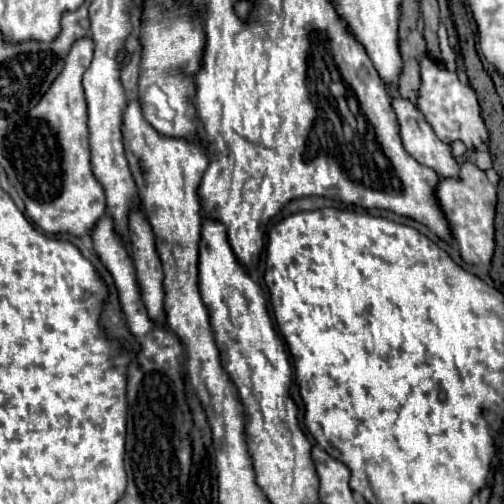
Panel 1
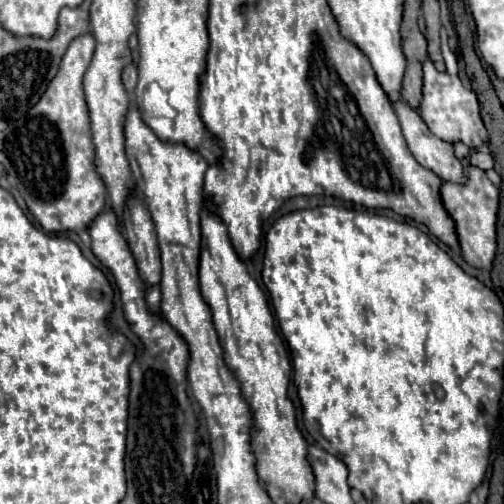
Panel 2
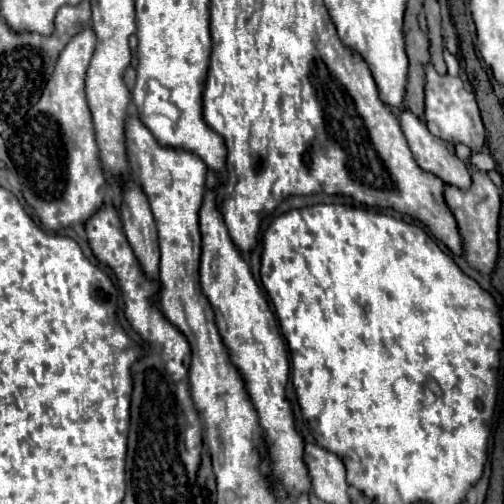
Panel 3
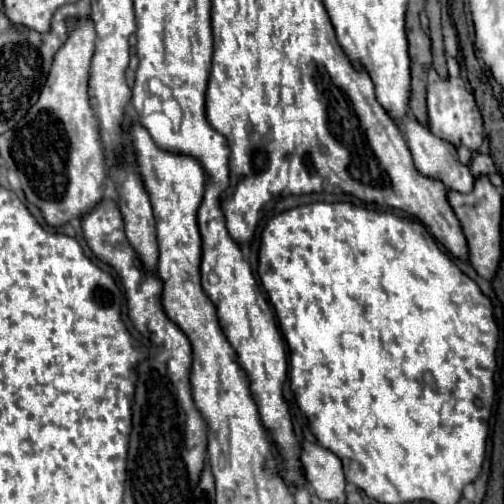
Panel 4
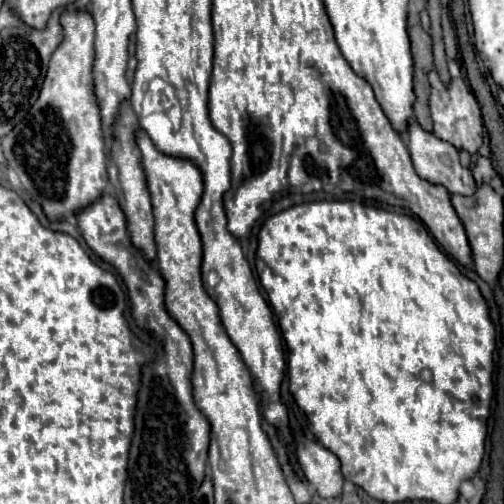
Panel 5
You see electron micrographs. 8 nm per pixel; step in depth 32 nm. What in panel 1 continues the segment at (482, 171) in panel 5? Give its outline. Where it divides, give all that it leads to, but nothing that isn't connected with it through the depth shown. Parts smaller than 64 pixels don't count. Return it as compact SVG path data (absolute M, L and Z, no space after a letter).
M470 150L466 154L466 160L472 162L472 164L476 164L476 166L480 166L482 170L492 168L492 156L490 156L488 150Z

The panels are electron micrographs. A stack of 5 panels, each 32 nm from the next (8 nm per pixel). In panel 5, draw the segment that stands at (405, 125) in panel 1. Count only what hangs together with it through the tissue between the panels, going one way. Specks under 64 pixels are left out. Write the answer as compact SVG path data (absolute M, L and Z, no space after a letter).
M412 124L408 128L408 152L412 156L412 162L414 162L414 168L416 168L418 176L424 178L424 180L428 180L430 184L440 184L450 194L472 196L476 192L476 182L474 182L470 170L460 164L458 150L452 144L446 144L440 138L436 138L434 134L422 130L418 124Z

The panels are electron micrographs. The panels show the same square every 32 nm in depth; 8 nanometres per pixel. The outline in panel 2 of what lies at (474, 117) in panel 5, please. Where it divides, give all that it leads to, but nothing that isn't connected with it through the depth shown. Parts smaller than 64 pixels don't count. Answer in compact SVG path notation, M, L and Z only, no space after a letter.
M426 60L424 62L422 94L424 94L424 100L420 106L420 114L434 136L438 136L450 144L464 142L470 150L478 150L480 146L484 146L488 142L488 132L486 132L482 118L480 118L476 94L470 88L462 86L458 76L450 76L448 72L438 72L434 68L434 64L430 60Z

